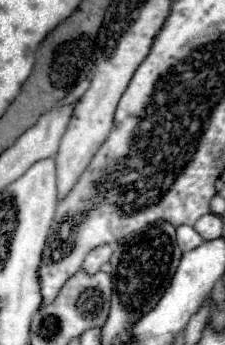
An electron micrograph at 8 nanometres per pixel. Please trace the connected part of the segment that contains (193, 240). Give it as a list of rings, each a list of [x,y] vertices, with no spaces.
[[[177,226],[177,244],[183,252],[197,248],[203,242],[201,234],[195,232],[193,226]]]

